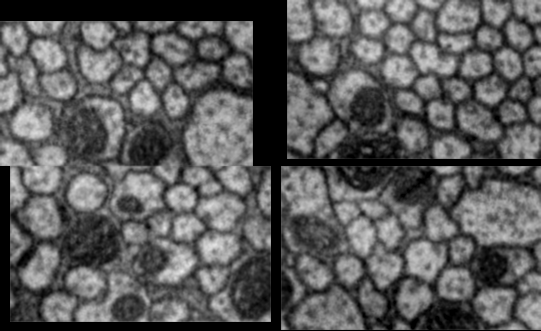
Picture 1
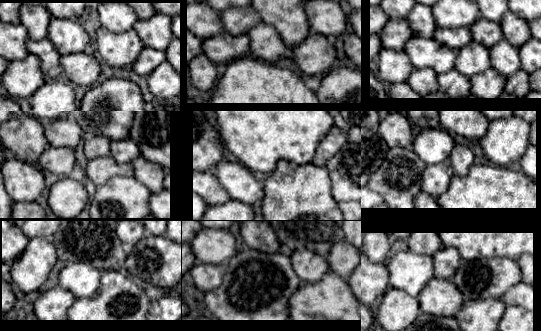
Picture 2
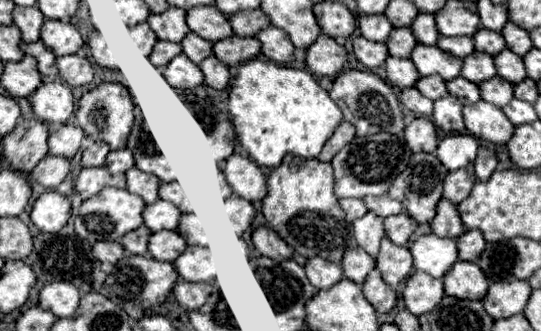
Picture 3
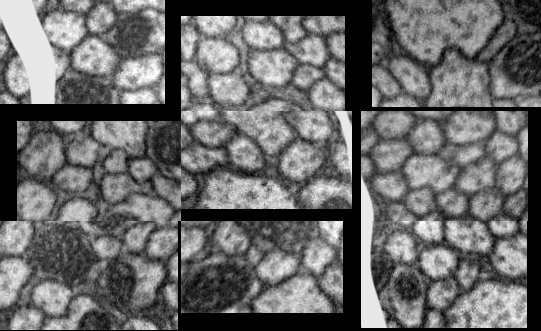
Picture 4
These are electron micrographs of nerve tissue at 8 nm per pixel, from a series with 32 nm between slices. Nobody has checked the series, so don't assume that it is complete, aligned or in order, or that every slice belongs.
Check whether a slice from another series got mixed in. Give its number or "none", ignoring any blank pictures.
none

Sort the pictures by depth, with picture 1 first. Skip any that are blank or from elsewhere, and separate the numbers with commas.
1, 2, 3, 4

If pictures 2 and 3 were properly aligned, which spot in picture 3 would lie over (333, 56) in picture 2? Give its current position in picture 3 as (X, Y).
(342, 58)

